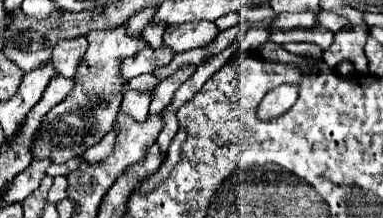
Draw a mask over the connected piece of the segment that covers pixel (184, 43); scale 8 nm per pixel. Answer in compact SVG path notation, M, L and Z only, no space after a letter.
M197 20L189 24L169 26L163 34L163 48L171 48L173 54L181 54L193 48L205 48L219 34L217 26L207 20Z

